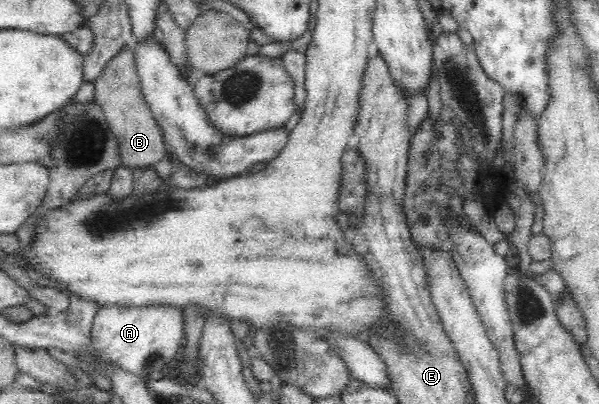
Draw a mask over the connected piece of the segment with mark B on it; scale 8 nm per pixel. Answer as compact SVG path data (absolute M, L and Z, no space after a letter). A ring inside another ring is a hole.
M130 45L112 57L97 77L93 102L104 110L107 124L118 144L119 162L128 170L144 170L166 157L165 134L154 119L141 90L134 54Z

